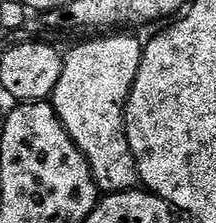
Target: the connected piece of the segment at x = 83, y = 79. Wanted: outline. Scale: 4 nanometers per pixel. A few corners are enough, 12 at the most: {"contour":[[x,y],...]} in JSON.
{"contour":[[87,38],[63,58],[50,104],[100,193],[139,171],[127,99],[144,41]]}

